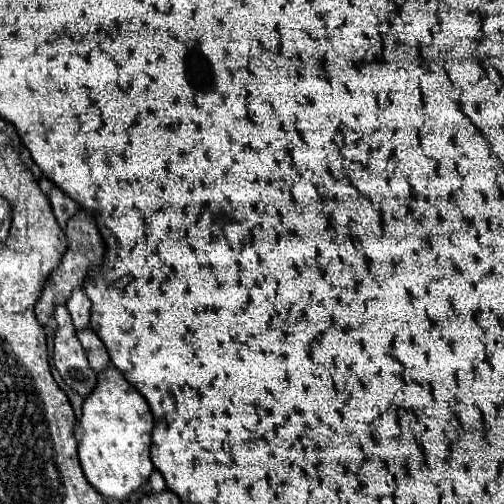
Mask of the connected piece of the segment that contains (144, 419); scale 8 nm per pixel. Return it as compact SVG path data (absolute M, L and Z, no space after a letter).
M109 366L99 374L97 388L85 398L81 416L83 436L79 442L79 460L87 482L105 500L127 500L135 490L149 482L155 470L149 458L153 414L147 400L131 386L115 366Z

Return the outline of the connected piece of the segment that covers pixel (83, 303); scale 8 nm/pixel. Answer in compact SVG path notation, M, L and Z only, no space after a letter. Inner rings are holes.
M73 290L71 298L67 300L67 310L73 318L73 324L77 330L83 330L89 326L89 316L91 316L91 302L85 296L83 290Z

